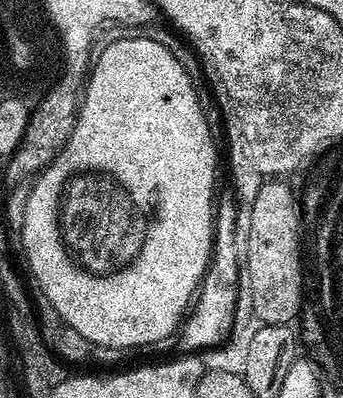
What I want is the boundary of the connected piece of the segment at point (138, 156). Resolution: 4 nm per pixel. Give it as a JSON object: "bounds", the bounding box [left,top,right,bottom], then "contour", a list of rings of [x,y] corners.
{"bounds":[19,37,219,349],"contour":[[[122,37],[106,42],[106,44],[106,47],[104,45],[100,48],[100,55],[89,72],[88,82],[85,84],[85,97],[81,103],[81,111],[78,113],[77,124],[74,125],[74,131],[71,133],[70,139],[63,145],[62,151],[50,163],[46,163],[40,174],[33,179],[33,188],[27,200],[26,213],[23,216],[23,227],[19,232],[19,238],[21,238],[21,247],[25,250],[25,259],[29,262],[29,271],[37,278],[38,288],[36,290],[45,295],[47,301],[51,301],[55,313],[59,313],[59,317],[63,317],[63,321],[67,321],[67,325],[71,325],[71,329],[75,329],[75,333],[83,333],[83,337],[87,337],[87,341],[98,343],[99,345],[107,345],[111,349],[117,349],[117,347],[145,347],[148,343],[163,342],[172,331],[174,334],[180,328],[197,294],[197,289],[201,285],[205,270],[209,267],[209,256],[213,254],[213,221],[215,218],[213,186],[217,183],[217,157],[219,157],[219,151],[212,144],[207,122],[203,119],[203,109],[200,108],[199,97],[197,96],[198,88],[191,85],[190,78],[187,77],[182,66],[175,61],[167,48],[149,39],[131,41],[129,38]]]}

